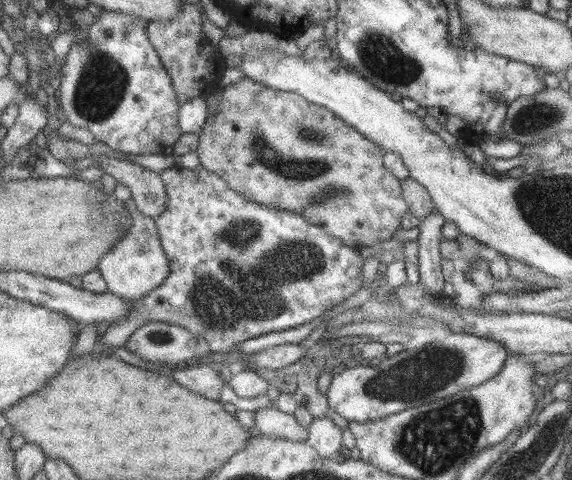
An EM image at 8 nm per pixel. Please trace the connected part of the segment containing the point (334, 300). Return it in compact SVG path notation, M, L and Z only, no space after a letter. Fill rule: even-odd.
M203 166L195 169L173 167L161 171L160 175L165 181L165 185L167 185L167 197L169 197L169 200L167 200L167 208L165 208L164 214L155 220L157 227L160 228L161 243L163 243L163 247L167 251L167 257L169 257L171 274L169 274L169 278L167 278L167 281L163 285L151 291L147 297L133 303L133 311L131 311L131 315L127 315L127 319L111 323L107 331L98 338L96 349L103 356L122 354L124 346L128 344L127 342L129 342L132 334L151 321L171 322L171 324L185 326L189 332L205 338L209 342L211 350L213 350L213 355L216 357L221 354L229 354L229 352L235 353L237 348L239 348L239 344L243 344L245 340L259 338L259 336L269 334L269 332L281 332L281 330L297 328L297 326L301 326L301 324L305 324L305 322L321 316L325 310L337 306L339 302L343 302L345 298L356 293L360 288L363 259L359 254L359 249L345 246L341 240L324 234L320 229L317 229L317 226L306 222L300 215L294 214L295 212L279 210L279 208L273 208L273 206L249 200L243 194L239 194L239 192L233 190L233 187L229 186L225 178L221 178L219 174L215 174L215 172Z

